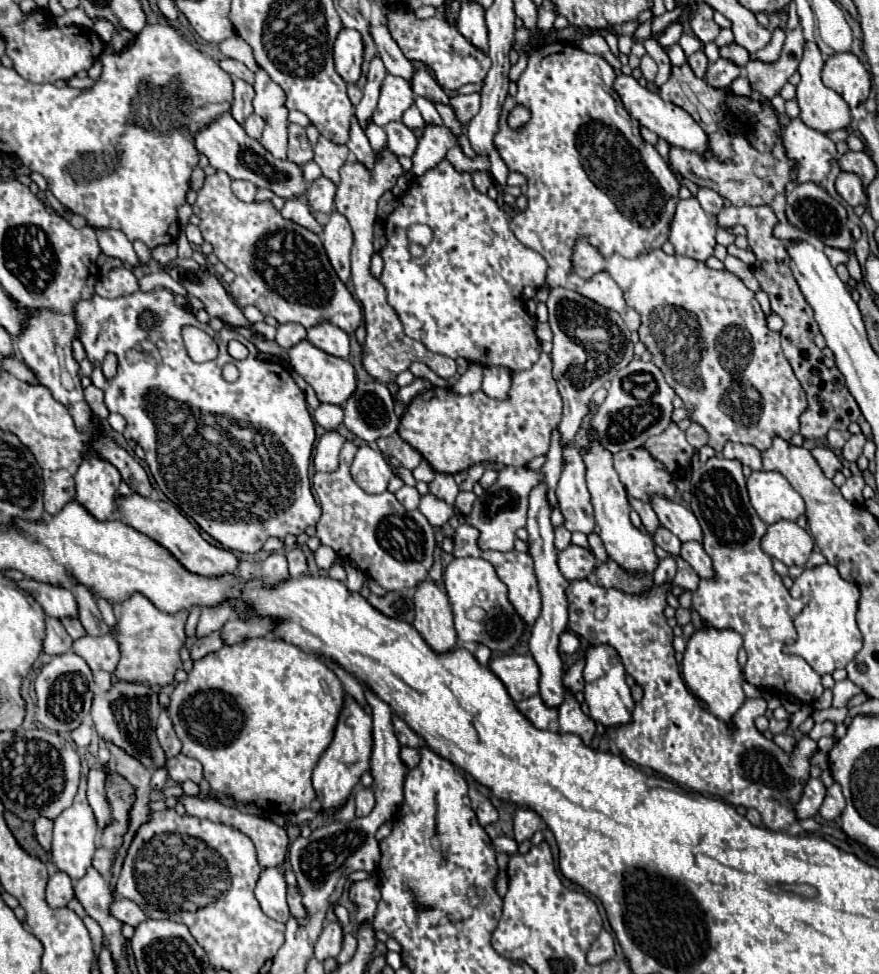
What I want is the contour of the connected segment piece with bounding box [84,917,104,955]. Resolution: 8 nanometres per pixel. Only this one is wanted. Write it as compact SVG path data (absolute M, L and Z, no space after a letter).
M84 917L84 925L86 925L86 929L90 931L90 937L92 937L92 941L94 941L94 951L96 951L96 955L98 955L100 945L102 945L102 937L104 937L104 933L102 933L100 925L98 925L94 919L90 919L90 917Z

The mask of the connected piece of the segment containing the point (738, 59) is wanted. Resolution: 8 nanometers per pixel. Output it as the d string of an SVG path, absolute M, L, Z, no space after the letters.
M730 43L730 45L720 47L720 55L722 55L724 59L734 61L734 63L740 65L740 67L744 67L744 65L748 63L748 59L750 59L750 53L748 53L744 47L740 47L738 43Z

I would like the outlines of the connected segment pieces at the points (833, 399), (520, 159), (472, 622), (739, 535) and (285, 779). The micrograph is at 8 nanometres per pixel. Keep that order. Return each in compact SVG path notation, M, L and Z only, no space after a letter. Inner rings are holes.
M724 207L720 213L718 213L718 225L720 227L734 227L734 225L744 225L746 231L748 231L748 245L750 249L754 251L756 255L756 263L752 265L752 273L754 277L758 279L760 287L768 293L770 297L770 305L772 309L784 319L784 327L780 331L782 335L782 349L784 349L784 355L786 359L790 361L792 369L794 369L794 375L798 377L798 381L802 383L806 395L808 395L808 409L802 413L800 417L800 433L806 437L806 439L820 439L820 437L826 437L826 433L830 429L848 429L848 425L852 421L858 421L860 417L860 407L856 405L854 397L846 391L846 385L844 385L844 379L842 379L842 373L836 369L836 363L834 359L828 359L824 357L824 353L814 345L814 335L818 333L818 325L814 321L814 311L812 307L806 303L806 297L802 295L802 291L798 291L798 283L794 279L794 275L790 275L790 255L786 255L786 243L790 241L782 241L782 239L776 239L774 237L774 227L778 225L778 217L774 215L774 211L770 207Z
M566 41L540 44L528 57L528 67L518 79L518 93L514 97L508 95L502 105L500 131L494 137L494 145L508 169L526 175L528 179L528 205L510 219L510 229L526 247L538 251L546 259L548 287L578 291L586 299L620 313L628 329L636 331L640 327L640 315L626 305L622 291L618 291L618 285L614 285L610 275L602 271L590 279L582 279L580 275L574 275L574 265L570 263L574 243L580 237L586 237L602 257L610 257L614 253L638 257L646 251L660 249L668 239L672 215L678 205L680 181L670 171L668 163L658 155L654 145L640 137L640 123L630 116L613 90L615 78L612 67L600 55L588 55ZM518 103L526 105L532 117L526 127L514 131L506 127L506 117Z
M480 557L452 559L452 563L444 571L444 585L446 585L448 601L452 605L458 641L482 643L492 653L510 653L522 643L528 627L524 619L514 611L514 607L510 607L506 585L498 579L494 567L486 559L480 559ZM474 607L484 611L482 621L468 617L468 611Z
M710 457L692 471L692 497L690 507L704 531L704 549L714 561L716 577L700 581L692 593L692 605L700 617L718 627L730 627L744 639L748 661L744 677L752 685L774 687L782 693L794 695L798 701L812 705L824 693L822 677L810 669L800 657L784 655L782 647L796 641L792 625L794 615L802 609L802 601L792 599L782 585L780 575L772 569L772 559L760 549L760 539L766 533L766 523L756 515L742 475L742 463L736 459Z
M262 637L246 639L230 647L224 645L214 651L214 655L198 659L188 673L188 679L176 685L170 697L168 715L182 741L182 753L202 763L204 779L210 783L212 791L230 797L234 795L236 801L286 815L306 809L318 799L310 785L310 777L320 755L334 737L342 701L344 689L340 679L320 663L316 655L286 643L284 639Z

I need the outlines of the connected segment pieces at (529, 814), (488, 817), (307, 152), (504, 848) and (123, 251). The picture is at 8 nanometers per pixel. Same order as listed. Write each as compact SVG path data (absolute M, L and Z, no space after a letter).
M516 807L514 813L514 839L520 843L530 839L540 825L540 815L528 807Z
M484 799L484 801L478 805L476 815L478 815L480 825L488 825L488 823L494 823L494 821L498 819L498 813L496 813L494 805L492 805L488 799Z
M290 123L288 125L288 159L294 161L296 165L304 165L312 161L312 157L314 157L312 145L306 137L304 127Z
M498 835L494 841L492 841L492 845L494 845L494 849L496 849L496 853L508 853L508 855L512 855L512 853L516 853L518 851L518 843L516 841L512 841L510 837L506 837L506 835Z
M98 229L96 235L98 235L98 243L100 243L100 249L104 255L116 257L116 259L130 263L130 265L140 265L136 253L132 249L132 243L126 239L126 235L122 231Z

